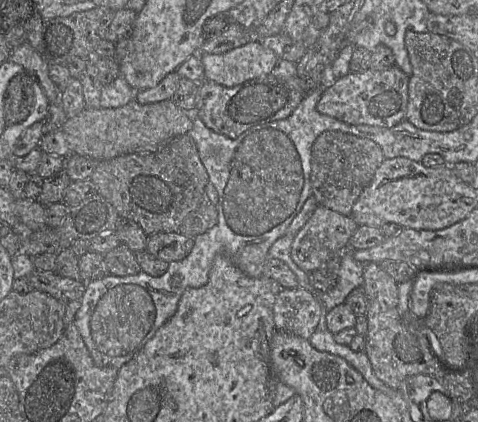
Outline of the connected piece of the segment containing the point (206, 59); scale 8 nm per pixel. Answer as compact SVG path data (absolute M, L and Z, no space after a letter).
M250 41L222 54L201 54L205 80L234 87L266 76L278 63L278 56L260 41Z

